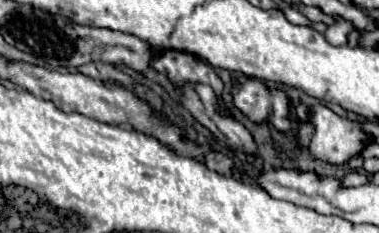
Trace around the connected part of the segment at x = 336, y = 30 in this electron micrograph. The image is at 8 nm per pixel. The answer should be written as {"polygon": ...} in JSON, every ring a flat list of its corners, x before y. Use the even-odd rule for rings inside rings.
{"polygon":[[335,17,335,23,325,31,325,39,331,45,347,45,347,35,353,31,353,25,341,17]]}

